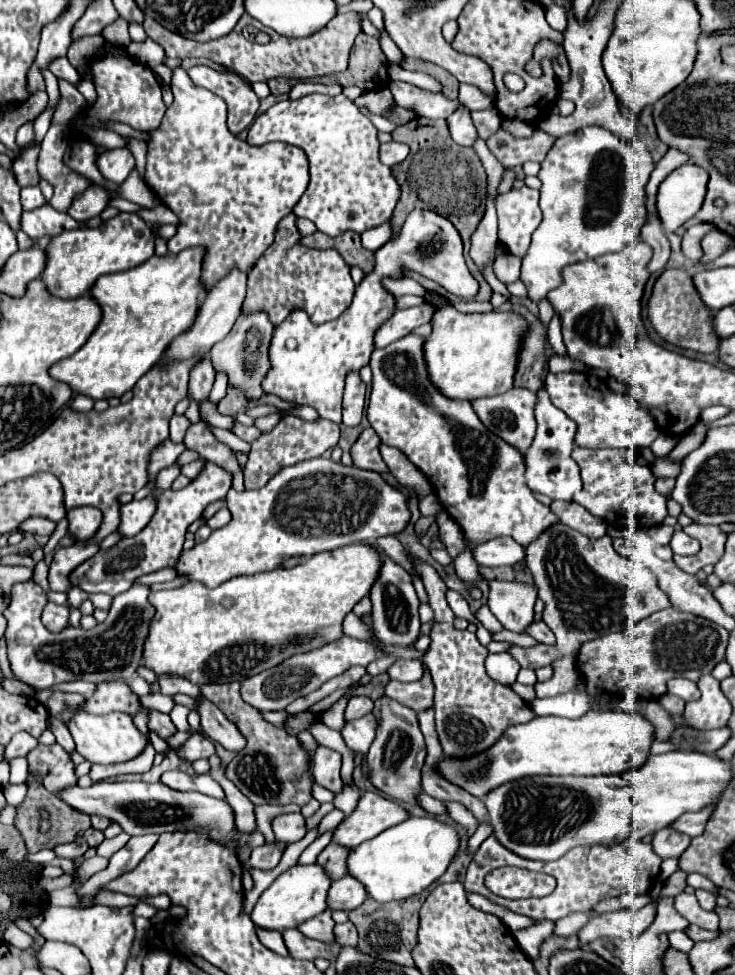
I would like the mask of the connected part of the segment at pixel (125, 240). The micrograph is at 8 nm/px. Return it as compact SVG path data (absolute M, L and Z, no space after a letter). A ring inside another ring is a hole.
M119 213L113 219L101 223L97 229L79 227L53 237L47 247L49 263L41 279L49 285L49 291L59 299L75 299L91 291L93 283L107 273L127 271L145 263L155 253L155 237L151 227L137 213Z

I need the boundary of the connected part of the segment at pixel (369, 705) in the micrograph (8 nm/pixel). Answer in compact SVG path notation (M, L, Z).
M351 697L345 707L345 723L359 719L373 711L373 701L369 697Z

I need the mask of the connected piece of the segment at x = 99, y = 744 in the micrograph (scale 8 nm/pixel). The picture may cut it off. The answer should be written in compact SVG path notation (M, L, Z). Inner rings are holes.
M75 711L67 721L67 727L75 739L77 751L91 763L123 763L135 759L147 745L147 737L137 731L133 719L125 713L91 715L85 711Z

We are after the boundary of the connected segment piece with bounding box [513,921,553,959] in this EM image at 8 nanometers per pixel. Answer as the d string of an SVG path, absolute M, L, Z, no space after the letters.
M537 921L537 925L533 925L529 929L515 931L513 937L517 939L521 951L529 959L537 959L539 957L539 947L551 935L551 931L553 931L553 921Z

